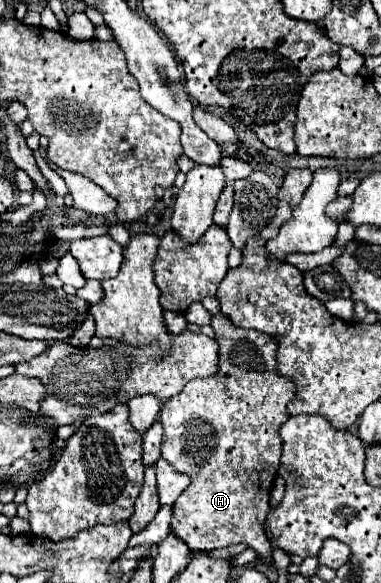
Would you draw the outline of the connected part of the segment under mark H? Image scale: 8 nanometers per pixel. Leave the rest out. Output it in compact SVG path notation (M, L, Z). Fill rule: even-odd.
M223 314L213 316L213 330L215 330L215 340L219 344L219 374L215 374L215 378L197 378L187 382L187 386L183 388L181 394L177 394L175 398L167 400L161 408L161 426L163 426L163 444L161 444L161 458L165 458L177 472L183 472L191 478L191 484L183 490L183 494L177 498L175 506L173 506L173 518L169 524L169 532L173 536L177 536L179 540L183 540L189 550L213 550L213 548L223 548L223 546L231 546L231 544L247 544L249 548L253 548L257 554L267 554L267 538L263 538L263 530L259 530L259 526L263 526L263 518L267 516L269 510L269 500L271 500L271 490L273 490L273 482L277 476L277 468L279 468L279 458L281 458L281 438L279 438L279 426L289 418L287 414L287 402L291 402L293 398L293 386L291 382L287 382L285 378L279 378L279 374L275 372L275 340L267 338L265 334L259 334L257 330L239 330L235 326L229 326L227 318L223 318Z

